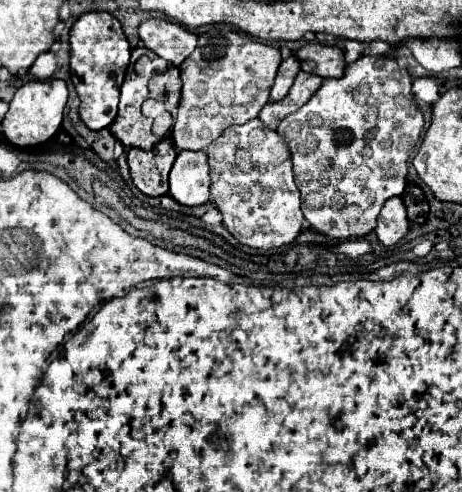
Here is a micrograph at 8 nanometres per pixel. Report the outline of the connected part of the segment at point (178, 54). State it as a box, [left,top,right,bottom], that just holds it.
[138,19,196,67]

